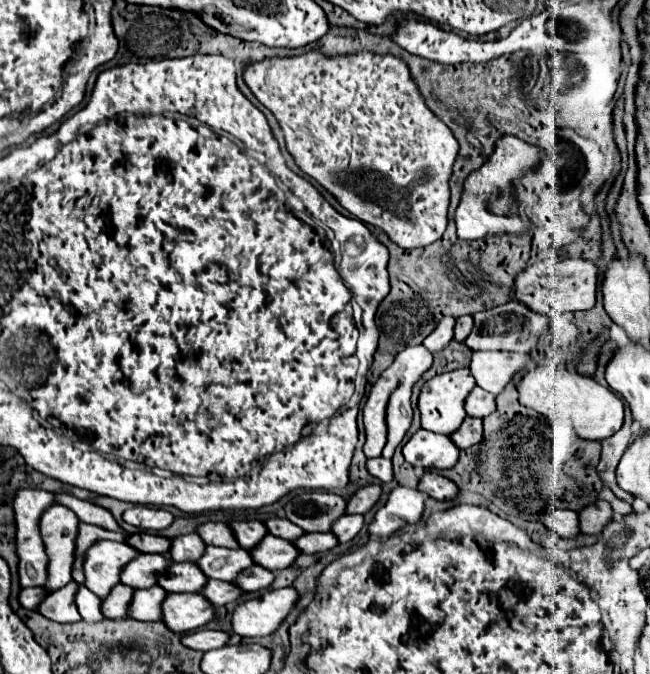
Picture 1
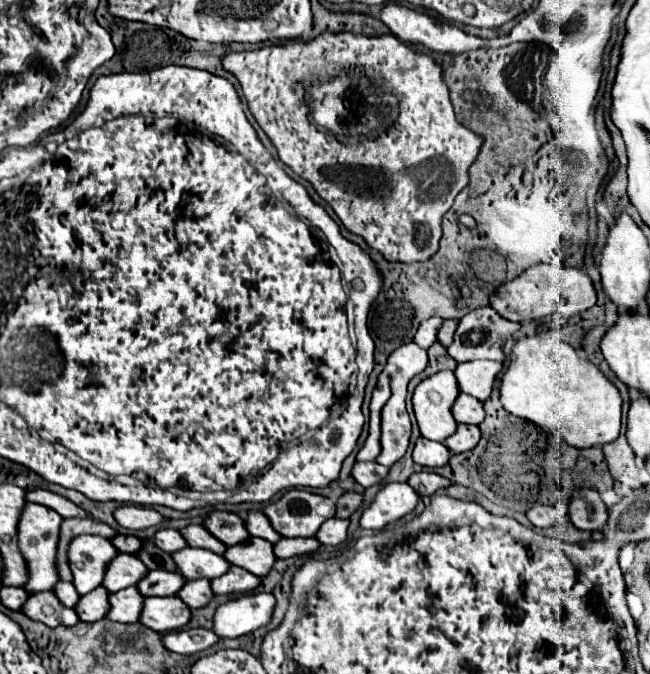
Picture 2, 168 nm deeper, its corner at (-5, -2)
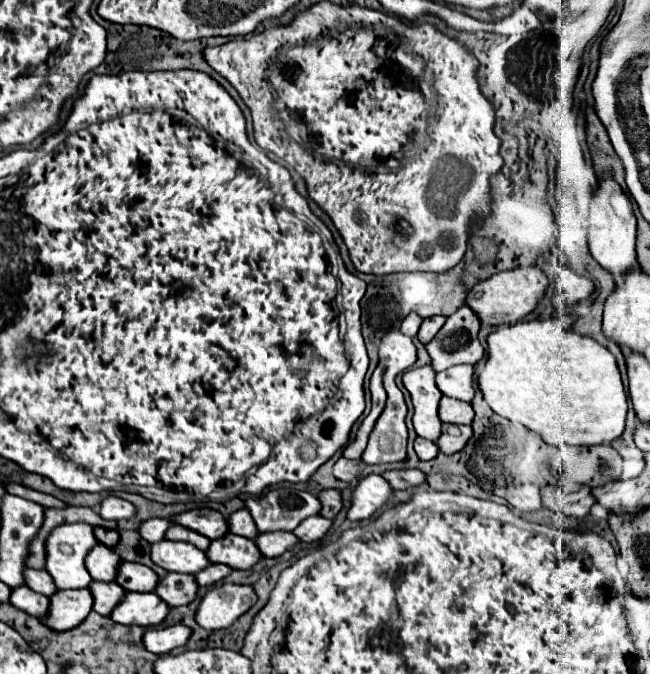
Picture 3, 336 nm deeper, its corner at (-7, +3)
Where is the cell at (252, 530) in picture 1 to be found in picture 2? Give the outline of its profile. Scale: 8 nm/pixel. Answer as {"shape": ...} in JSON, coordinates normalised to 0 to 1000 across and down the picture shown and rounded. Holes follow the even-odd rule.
{"shape":[[[328,758],[315,776],[312,776],[322,791],[328,791],[337,803],[349,806],[349,809],[362,809],[362,806],[377,806],[377,800],[383,800],[383,788],[377,788],[377,773],[362,764],[362,761],[349,761],[349,758]]]}

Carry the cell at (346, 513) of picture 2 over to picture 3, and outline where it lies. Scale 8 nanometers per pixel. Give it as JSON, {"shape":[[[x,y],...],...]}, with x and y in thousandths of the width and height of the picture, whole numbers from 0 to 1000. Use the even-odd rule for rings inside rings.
{"shape":[[[497,727],[497,730],[491,730],[491,745],[494,745],[494,751],[497,751],[497,757],[491,760],[494,766],[500,766],[500,769],[515,769],[518,766],[518,760],[525,757],[525,736],[522,736],[522,730],[518,727]]]}

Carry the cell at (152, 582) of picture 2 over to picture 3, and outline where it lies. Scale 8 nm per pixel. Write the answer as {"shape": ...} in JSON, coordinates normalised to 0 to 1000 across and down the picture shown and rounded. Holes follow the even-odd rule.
{"shape":[[[186,834],[183,852],[177,855],[183,869],[189,869],[198,878],[235,878],[242,869],[242,852],[211,834]]]}

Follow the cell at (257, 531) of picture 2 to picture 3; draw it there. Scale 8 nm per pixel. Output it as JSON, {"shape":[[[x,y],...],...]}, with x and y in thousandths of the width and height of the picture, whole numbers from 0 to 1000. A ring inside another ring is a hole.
{"shape":[[[377,754],[358,760],[358,763],[349,769],[349,786],[352,786],[355,792],[365,792],[365,795],[374,795],[374,798],[386,798],[386,801],[398,795],[392,774],[389,774],[386,763],[383,763]]]}

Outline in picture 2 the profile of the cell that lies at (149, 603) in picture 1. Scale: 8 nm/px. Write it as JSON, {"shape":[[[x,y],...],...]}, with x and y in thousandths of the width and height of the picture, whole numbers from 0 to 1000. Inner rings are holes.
{"shape":[[[211,871],[186,874],[183,880],[171,883],[171,909],[168,918],[189,921],[189,924],[208,924],[217,912],[217,895],[223,895],[223,883],[211,877]]]}

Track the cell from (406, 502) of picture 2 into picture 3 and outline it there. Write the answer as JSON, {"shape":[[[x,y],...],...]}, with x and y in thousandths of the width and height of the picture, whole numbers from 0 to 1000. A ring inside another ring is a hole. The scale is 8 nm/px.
{"shape":[[[562,706],[549,715],[543,736],[540,736],[540,754],[534,757],[537,772],[562,772],[577,757],[583,757],[602,733],[602,721],[586,706]]]}

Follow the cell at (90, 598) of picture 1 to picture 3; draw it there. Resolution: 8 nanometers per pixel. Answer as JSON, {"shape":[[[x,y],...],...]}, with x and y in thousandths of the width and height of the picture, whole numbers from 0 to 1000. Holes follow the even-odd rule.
{"shape":[[[42,846],[42,869],[60,881],[66,881],[66,875],[78,875],[78,881],[88,878],[78,855],[69,846]]]}

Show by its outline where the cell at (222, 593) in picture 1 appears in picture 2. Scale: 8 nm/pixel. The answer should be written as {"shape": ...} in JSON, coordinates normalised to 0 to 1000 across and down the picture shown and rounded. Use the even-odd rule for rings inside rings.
{"shape":[[[300,859],[288,862],[285,871],[272,880],[272,886],[278,886],[297,904],[309,904],[331,886],[331,880],[322,871],[322,859]]]}

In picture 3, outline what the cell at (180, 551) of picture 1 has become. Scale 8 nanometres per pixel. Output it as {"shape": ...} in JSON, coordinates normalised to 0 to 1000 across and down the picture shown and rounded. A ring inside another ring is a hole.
{"shape":[[[232,769],[232,772],[217,774],[211,789],[226,804],[245,804],[245,801],[251,801],[251,792],[254,792],[257,783],[260,783],[260,772],[254,772],[254,769]]]}

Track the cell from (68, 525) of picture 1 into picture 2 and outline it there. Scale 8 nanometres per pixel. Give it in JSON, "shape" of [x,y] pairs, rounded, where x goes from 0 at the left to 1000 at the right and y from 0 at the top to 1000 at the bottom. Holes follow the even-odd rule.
{"shape":[[[42,746],[32,764],[29,776],[29,812],[32,820],[45,838],[45,862],[38,874],[45,880],[60,880],[60,877],[78,877],[88,865],[91,847],[88,847],[88,809],[91,809],[91,788],[94,788],[97,767],[60,746]]]}

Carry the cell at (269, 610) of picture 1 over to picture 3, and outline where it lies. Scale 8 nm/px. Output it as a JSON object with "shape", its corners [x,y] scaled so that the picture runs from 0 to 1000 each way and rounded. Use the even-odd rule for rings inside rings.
{"shape":[[[346,864],[318,875],[300,908],[300,923],[315,935],[340,935],[355,929],[374,908],[395,893],[395,881],[386,869],[368,869]]]}

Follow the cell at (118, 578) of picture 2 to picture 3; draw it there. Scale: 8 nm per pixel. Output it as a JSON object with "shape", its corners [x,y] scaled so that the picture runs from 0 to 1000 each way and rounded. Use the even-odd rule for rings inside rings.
{"shape":[[[149,807],[134,819],[134,849],[143,861],[171,864],[180,855],[180,843],[186,837],[186,828],[165,810]]]}

